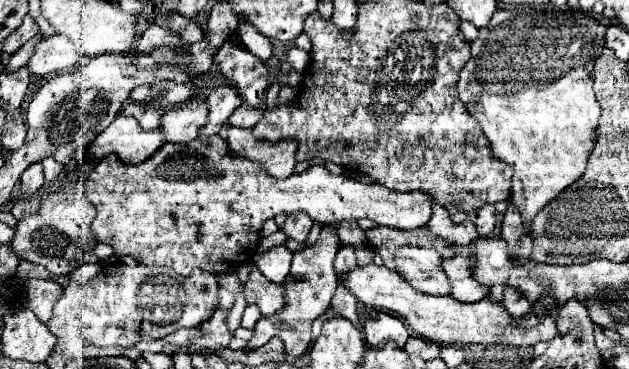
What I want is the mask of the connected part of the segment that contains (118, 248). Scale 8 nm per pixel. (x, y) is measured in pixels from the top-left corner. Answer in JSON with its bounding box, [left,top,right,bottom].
[85,136,433,276]

